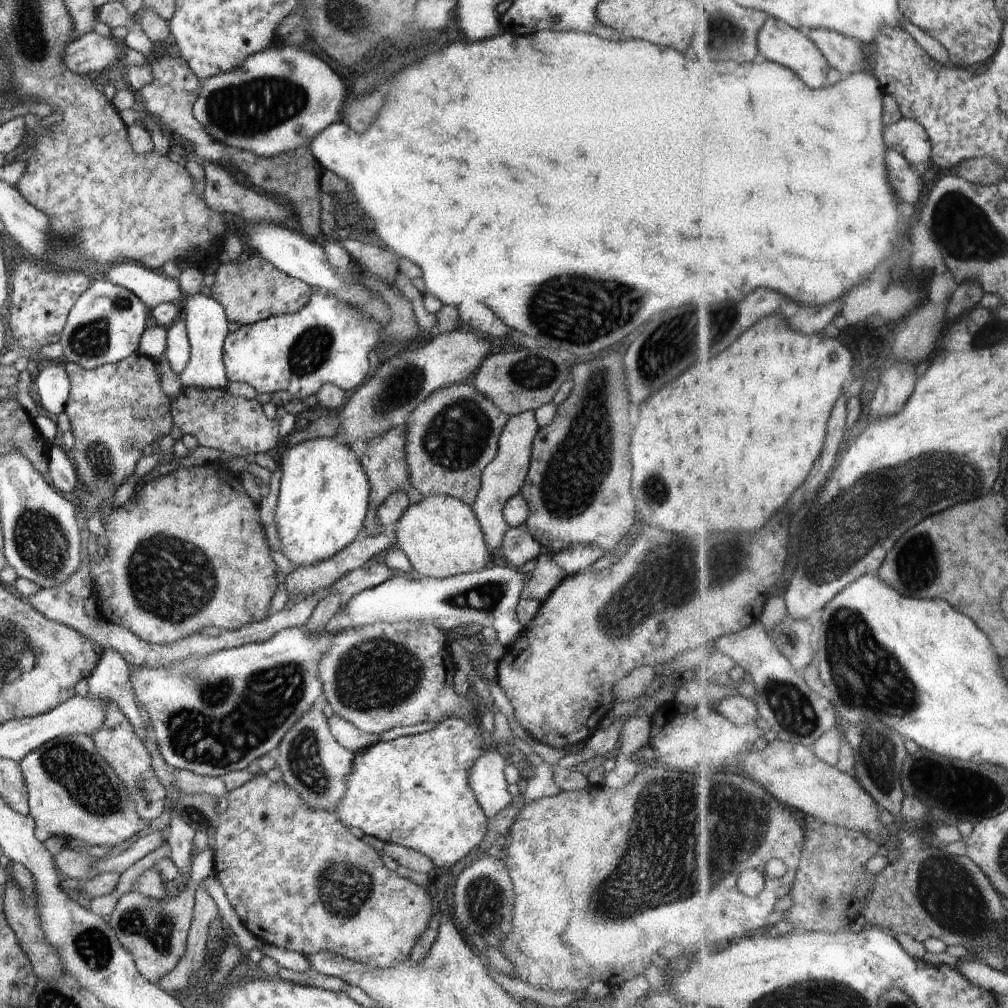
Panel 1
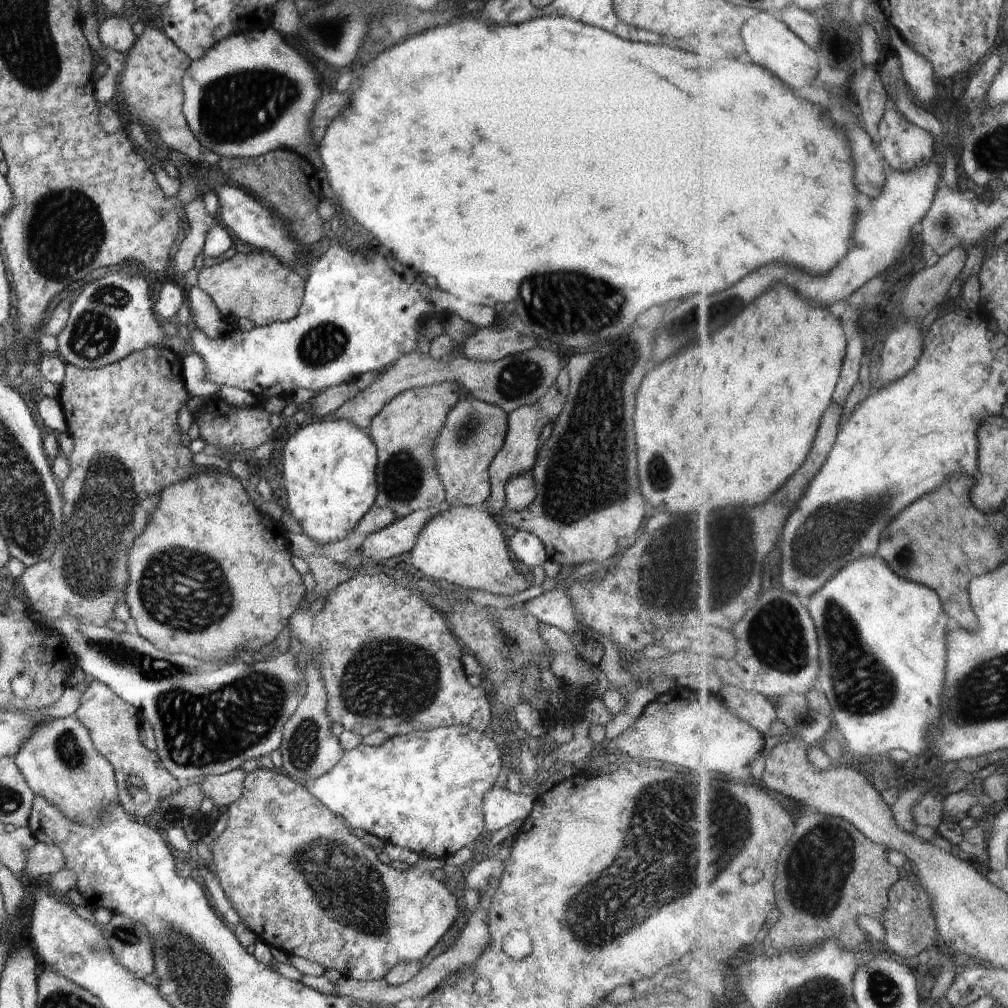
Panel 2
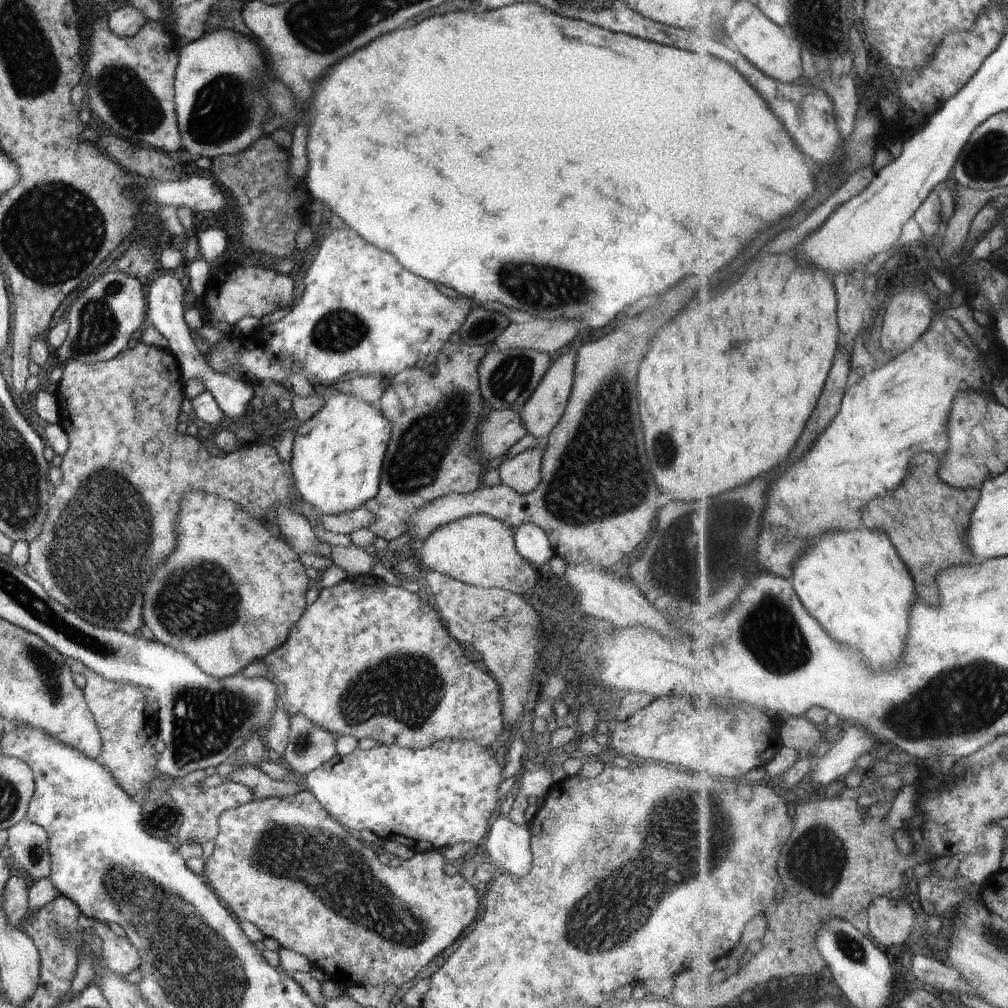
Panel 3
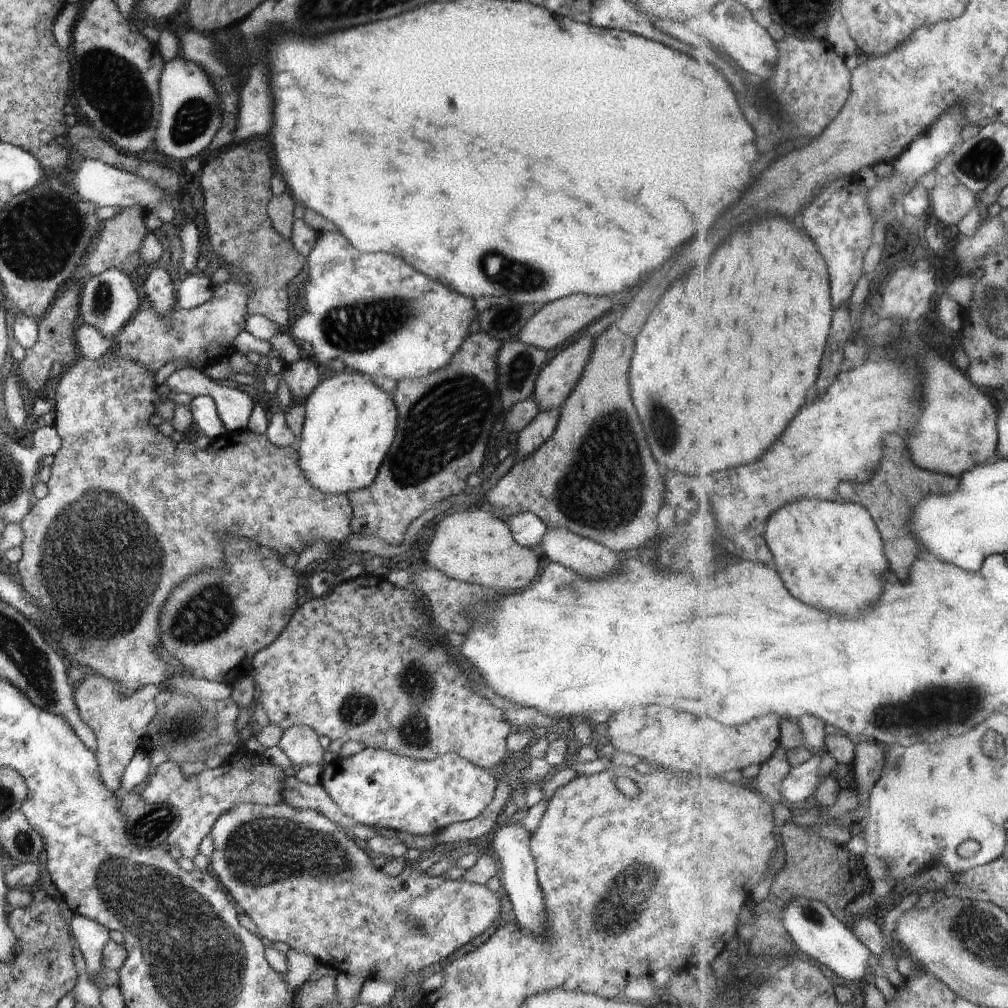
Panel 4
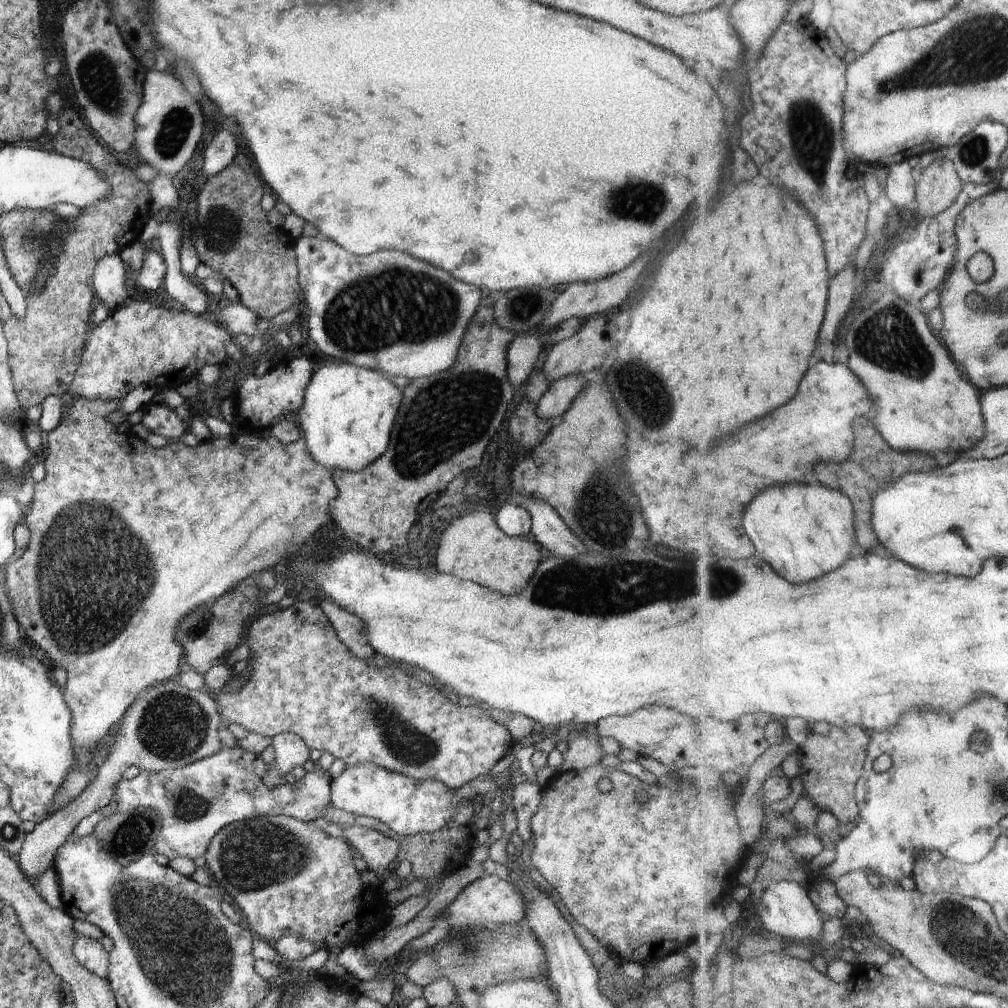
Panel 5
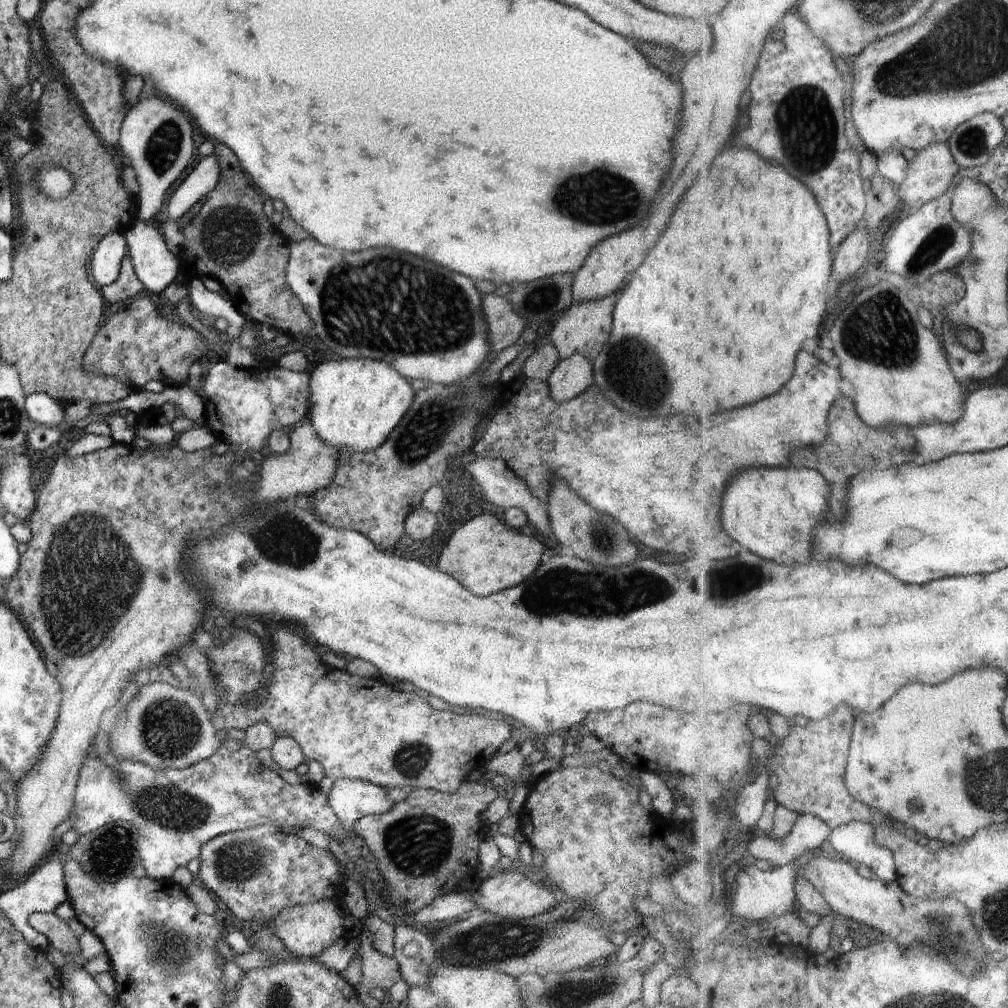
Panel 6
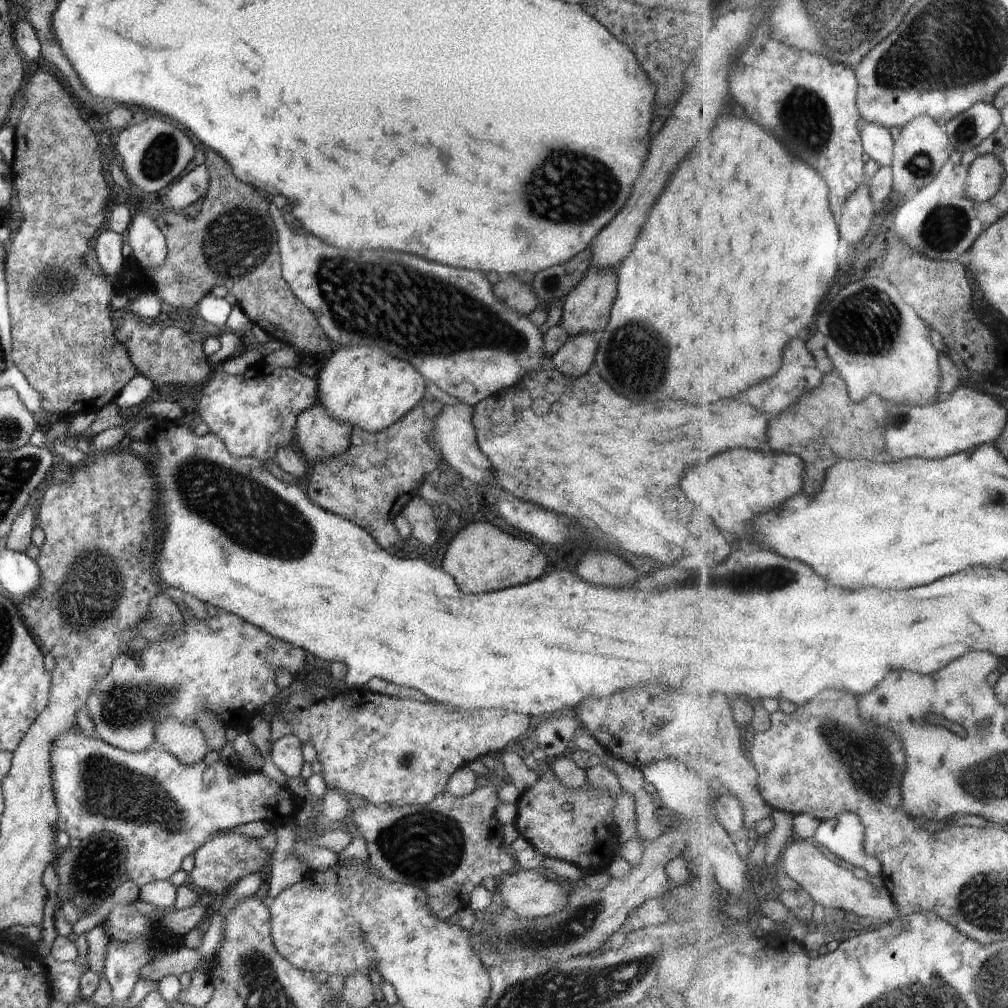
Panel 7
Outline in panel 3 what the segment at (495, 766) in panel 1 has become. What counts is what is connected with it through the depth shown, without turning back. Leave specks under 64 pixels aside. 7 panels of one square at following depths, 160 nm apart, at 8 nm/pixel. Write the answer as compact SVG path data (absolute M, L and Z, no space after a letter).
M500 814L489 825L489 830L479 848L483 849L491 862L500 867L503 876L523 879L532 866L533 856L529 849L530 831L528 823L517 826Z

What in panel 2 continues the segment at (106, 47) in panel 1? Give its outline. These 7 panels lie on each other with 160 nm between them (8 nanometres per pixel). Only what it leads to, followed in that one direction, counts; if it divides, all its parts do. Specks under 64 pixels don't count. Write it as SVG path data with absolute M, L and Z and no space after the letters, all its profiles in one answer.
M114 15L99 24L98 36L104 46L109 46L122 54L127 53L137 39L128 19Z

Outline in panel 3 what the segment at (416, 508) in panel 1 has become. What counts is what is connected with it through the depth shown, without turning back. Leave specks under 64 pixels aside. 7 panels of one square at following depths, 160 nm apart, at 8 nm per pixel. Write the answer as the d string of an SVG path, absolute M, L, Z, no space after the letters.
M485 514L468 515L464 518L439 526L424 542L420 548L420 560L430 571L446 575L457 581L480 587L483 589L501 588L517 595L523 595L530 590L539 578L538 568L523 559L516 550L514 531L503 522Z

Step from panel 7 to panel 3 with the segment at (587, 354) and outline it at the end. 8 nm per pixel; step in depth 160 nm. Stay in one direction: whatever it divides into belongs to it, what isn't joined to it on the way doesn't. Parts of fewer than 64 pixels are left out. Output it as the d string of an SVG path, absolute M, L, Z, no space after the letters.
M536 448L508 458L500 464L502 482L525 495L538 486L541 479L541 458L544 449Z

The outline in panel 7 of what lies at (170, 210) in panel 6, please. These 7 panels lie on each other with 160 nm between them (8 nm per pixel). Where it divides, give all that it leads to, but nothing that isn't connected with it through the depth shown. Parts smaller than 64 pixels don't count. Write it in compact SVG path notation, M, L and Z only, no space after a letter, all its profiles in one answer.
M193 165L188 174L176 180L167 190L168 206L174 211L182 210L204 197L209 185L209 172L204 165Z

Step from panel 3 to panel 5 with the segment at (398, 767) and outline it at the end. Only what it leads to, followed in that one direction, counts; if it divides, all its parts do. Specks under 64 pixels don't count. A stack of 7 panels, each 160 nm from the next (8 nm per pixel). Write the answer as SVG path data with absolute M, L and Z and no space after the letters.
M367 762L348 765L337 778L331 779L330 784L330 802L336 809L379 820L382 824L388 825L390 830L402 836L440 830L455 817L461 800L466 799L461 799L456 795L456 789L451 789L440 780L417 781L405 774L392 772L380 765Z

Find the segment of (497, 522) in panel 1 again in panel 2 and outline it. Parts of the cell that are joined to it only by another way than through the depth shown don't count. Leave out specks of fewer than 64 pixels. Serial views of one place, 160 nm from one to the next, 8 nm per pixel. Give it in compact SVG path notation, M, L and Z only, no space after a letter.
M562 368L557 376L556 382L540 400L532 406L523 406L507 414L508 428L501 449L496 453L489 466L489 483L491 491L484 505L486 512L493 517L501 516L505 507L506 483L516 475L532 471L534 462L538 458L540 447L540 432L543 424L548 420L554 420L562 412L569 391L569 374L566 368Z

